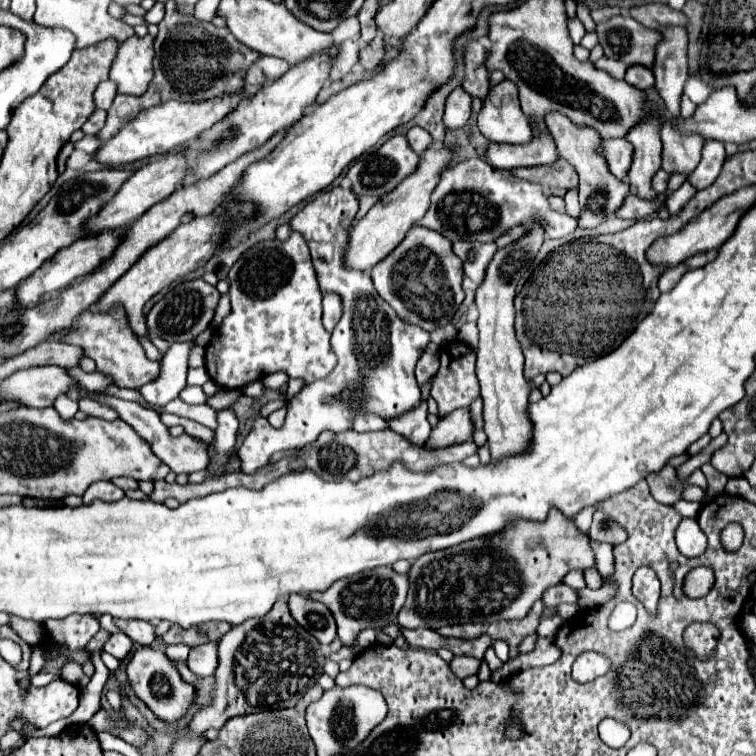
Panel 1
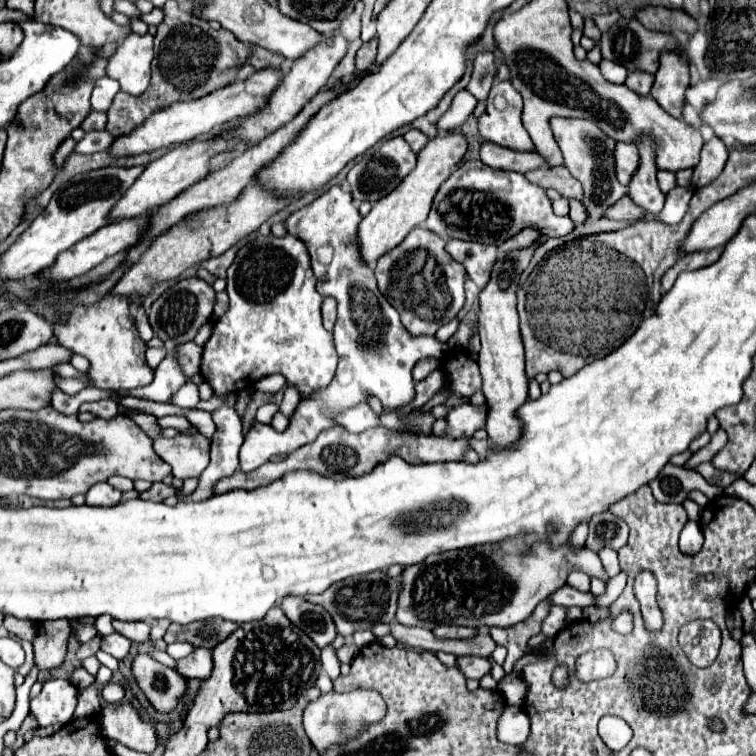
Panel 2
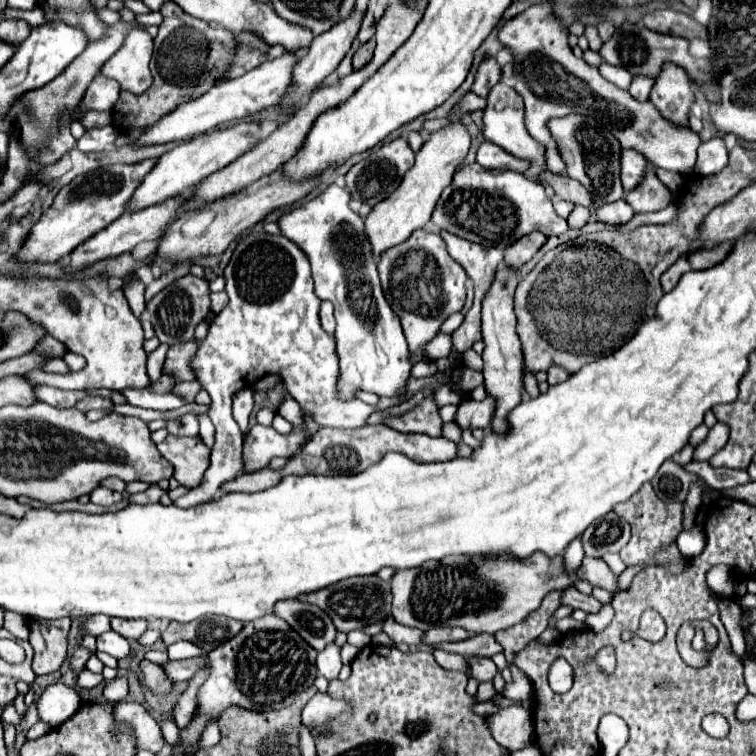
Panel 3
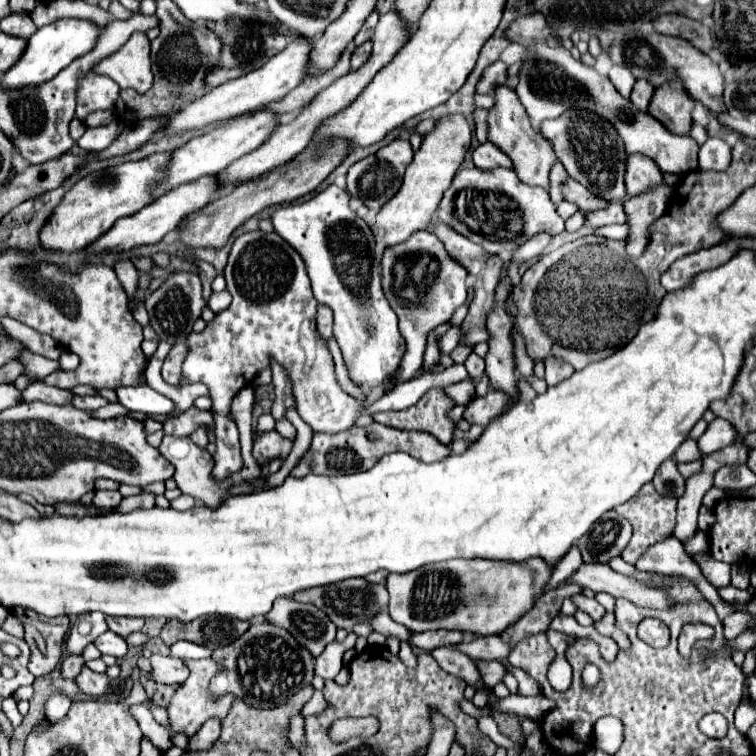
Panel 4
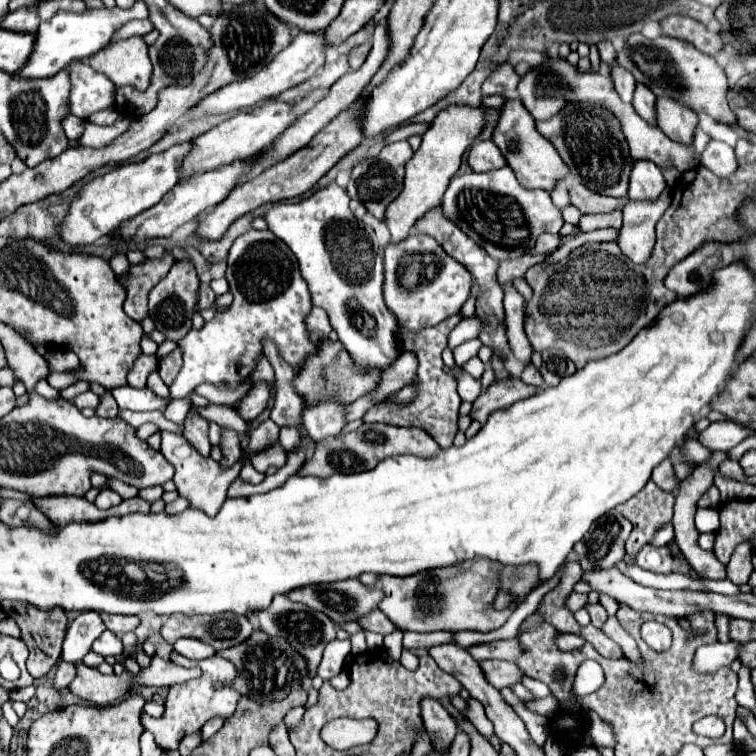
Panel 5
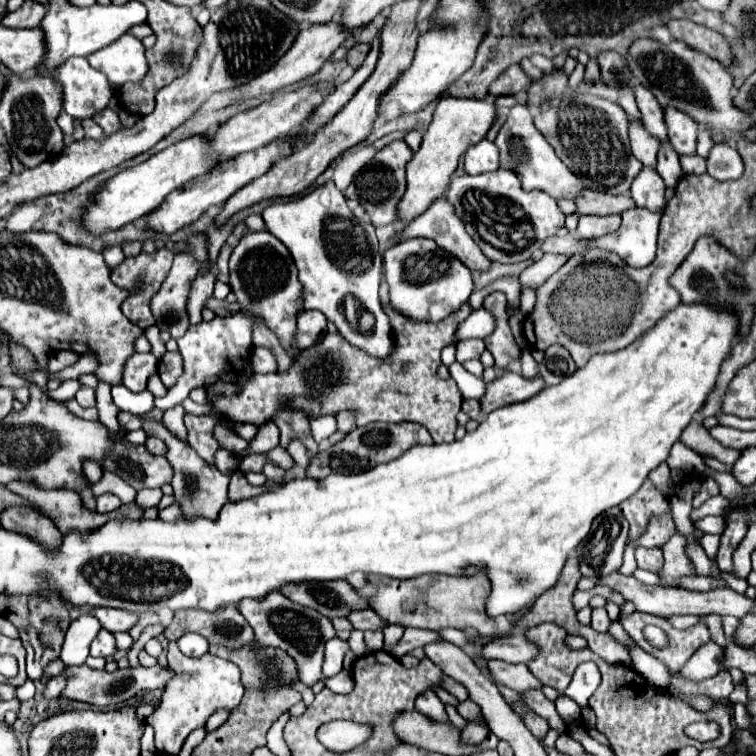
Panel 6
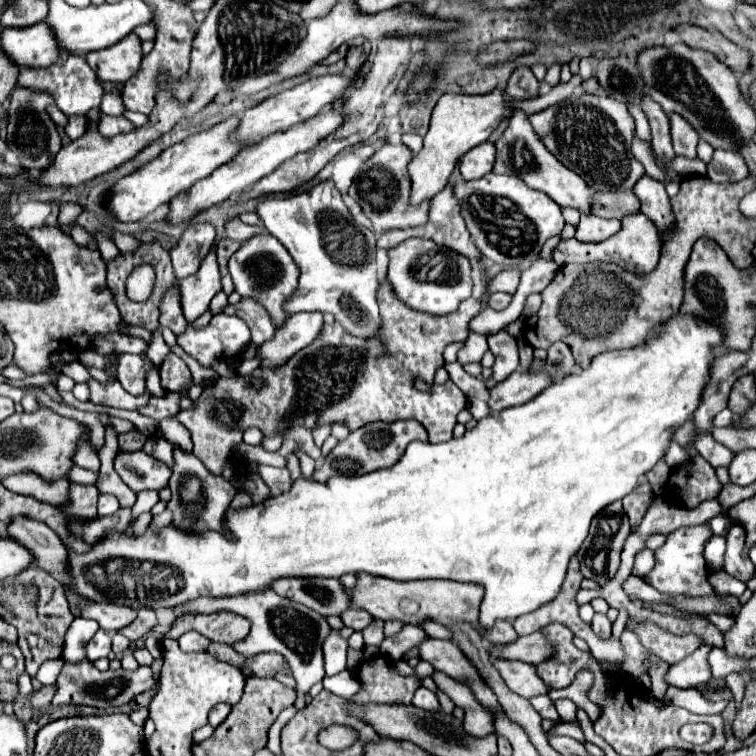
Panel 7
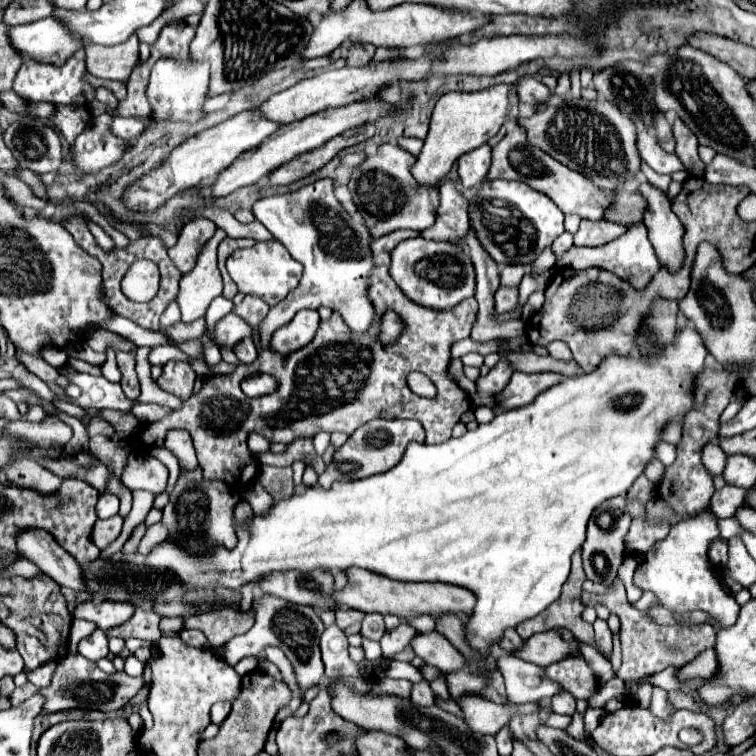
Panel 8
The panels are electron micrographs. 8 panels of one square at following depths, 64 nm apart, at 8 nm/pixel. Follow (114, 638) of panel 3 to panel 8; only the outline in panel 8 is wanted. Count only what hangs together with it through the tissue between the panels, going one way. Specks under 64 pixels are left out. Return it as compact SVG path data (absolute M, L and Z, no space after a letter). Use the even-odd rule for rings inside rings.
M94 630L92 636L88 636L86 640L82 640L78 644L78 652L92 662L98 662L100 658L108 656L108 636L106 636L106 632Z

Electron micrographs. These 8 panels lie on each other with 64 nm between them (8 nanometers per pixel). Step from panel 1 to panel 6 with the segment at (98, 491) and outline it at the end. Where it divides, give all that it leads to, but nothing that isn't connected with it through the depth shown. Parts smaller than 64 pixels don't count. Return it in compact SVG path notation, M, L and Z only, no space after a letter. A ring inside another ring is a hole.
M102 494L102 496L96 498L96 510L98 510L98 512L112 512L112 510L116 510L120 504L122 504L120 498L114 496L114 494Z

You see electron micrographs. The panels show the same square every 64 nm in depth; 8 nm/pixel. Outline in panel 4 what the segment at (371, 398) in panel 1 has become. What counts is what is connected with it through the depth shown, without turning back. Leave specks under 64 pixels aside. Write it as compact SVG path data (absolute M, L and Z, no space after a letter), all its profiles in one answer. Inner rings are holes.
M330 184L326 190L318 192L312 200L302 204L288 204L272 214L274 230L300 252L306 262L308 276L312 280L312 292L320 304L326 304L334 312L334 338L342 350L344 364L348 368L350 380L356 386L376 388L396 376L396 366L404 356L404 338L398 330L398 316L386 302L380 286L380 254L376 252L374 236L368 224L358 218L348 206L348 192ZM450 328L442 338L440 338L440 354L450 354L460 340L460 328ZM276 430L270 432L254 432L254 448L252 448L252 456L256 460L258 466L262 466L264 462L272 460L272 458L286 458L292 450L294 440L284 440L284 436L280 436Z

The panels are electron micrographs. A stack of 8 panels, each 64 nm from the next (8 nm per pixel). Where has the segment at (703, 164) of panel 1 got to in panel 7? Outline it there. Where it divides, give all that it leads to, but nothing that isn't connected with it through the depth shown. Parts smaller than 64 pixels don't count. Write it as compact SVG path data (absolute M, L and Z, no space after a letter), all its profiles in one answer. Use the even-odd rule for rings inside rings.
M718 148L714 150L714 156L708 162L706 176L712 182L738 182L748 176L748 166L738 152Z

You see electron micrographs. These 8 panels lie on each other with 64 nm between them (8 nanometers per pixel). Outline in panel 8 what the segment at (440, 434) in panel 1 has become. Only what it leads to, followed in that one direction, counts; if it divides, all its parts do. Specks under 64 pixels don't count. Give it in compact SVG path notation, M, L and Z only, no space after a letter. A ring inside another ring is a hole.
M514 372L504 392L498 392L494 396L496 400L496 412L500 410L512 410L518 406L530 404L540 392L560 382L560 374L556 372L540 372L540 374L524 374Z

